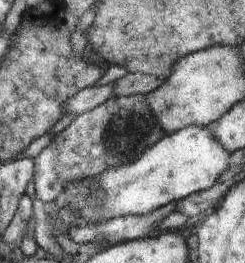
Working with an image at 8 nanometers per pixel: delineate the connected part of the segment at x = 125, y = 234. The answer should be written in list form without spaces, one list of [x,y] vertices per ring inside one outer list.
[[[170,203],[153,213],[113,217],[101,225],[75,226],[67,233],[71,239],[79,244],[87,244],[101,239],[109,239],[112,244],[123,242],[123,240],[142,239],[156,234],[159,230],[159,224],[173,211],[177,211],[176,204]]]

